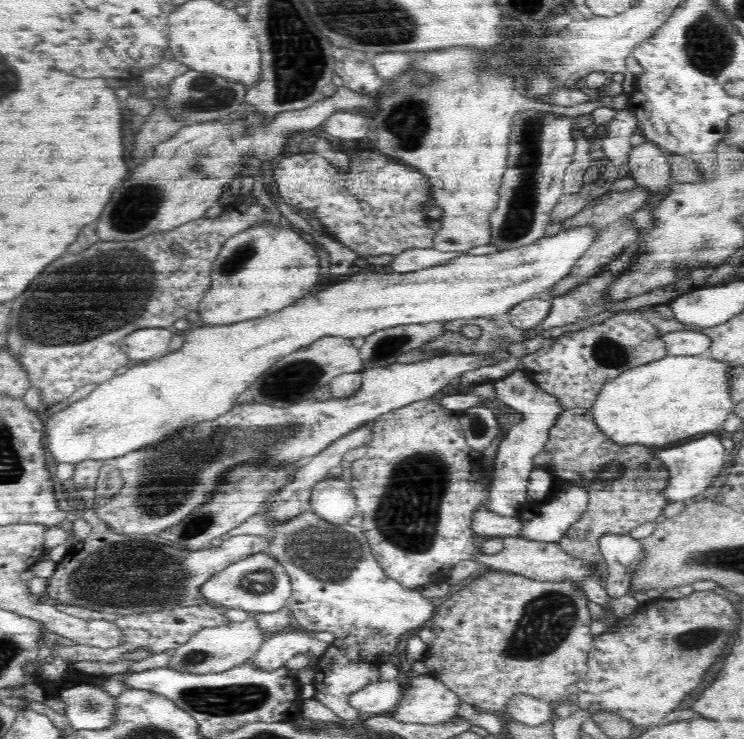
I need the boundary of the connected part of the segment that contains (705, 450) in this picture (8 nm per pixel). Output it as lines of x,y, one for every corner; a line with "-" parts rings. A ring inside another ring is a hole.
706,434
698,440
676,442
674,446
651,448
651,456
659,460
668,471
668,478
661,490
667,502
689,502
707,496
712,492
712,478
718,476
727,449
712,434

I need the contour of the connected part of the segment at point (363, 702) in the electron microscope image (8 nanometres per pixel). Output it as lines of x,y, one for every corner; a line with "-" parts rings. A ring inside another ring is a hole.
374,681
348,696
348,705
360,715
370,716
392,712
402,698
398,682

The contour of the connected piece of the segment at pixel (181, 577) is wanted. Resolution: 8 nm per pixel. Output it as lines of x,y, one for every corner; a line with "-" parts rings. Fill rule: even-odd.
88,506
78,512
80,518
91,524
90,536
72,545
57,563
42,601
123,616
150,612
154,608
202,606
206,605
200,597
200,586
204,582
228,565
265,552
267,548
265,538
234,536
226,537
220,546
210,546
200,552
172,552
170,546
160,546
148,540
112,532
96,508

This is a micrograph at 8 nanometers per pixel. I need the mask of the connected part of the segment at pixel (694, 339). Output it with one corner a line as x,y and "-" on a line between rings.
689,328
666,333
663,341
667,353
672,356
704,355
712,344
709,336

